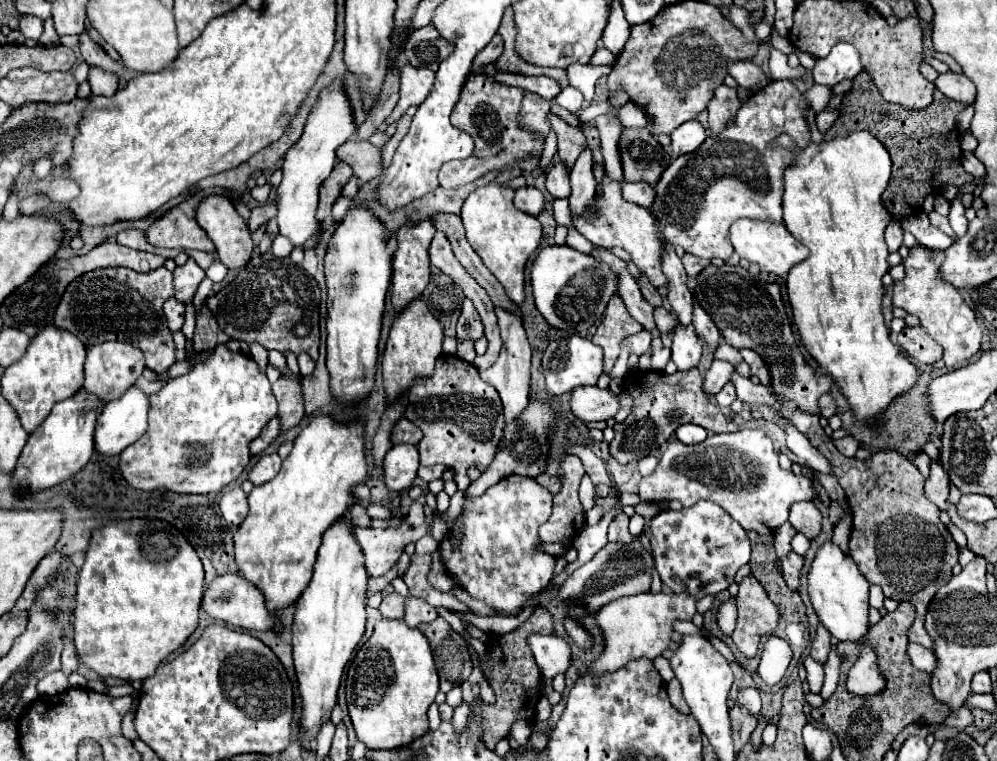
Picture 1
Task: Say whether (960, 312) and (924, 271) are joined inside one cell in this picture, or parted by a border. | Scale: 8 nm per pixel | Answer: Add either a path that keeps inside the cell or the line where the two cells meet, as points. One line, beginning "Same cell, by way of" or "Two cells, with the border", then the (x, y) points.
Same cell, by way of (937, 296)

